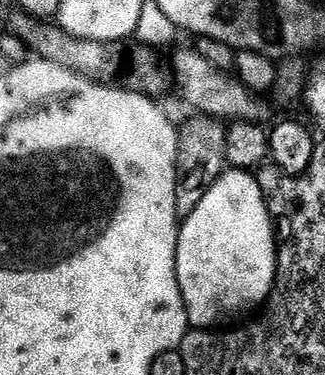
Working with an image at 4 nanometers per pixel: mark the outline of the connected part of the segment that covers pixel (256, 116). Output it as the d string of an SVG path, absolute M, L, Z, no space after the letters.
M193 47L182 48L174 56L174 64L172 63L172 80L176 85L176 92L183 96L192 107L195 108L195 113L201 114L206 118L213 118L219 122L246 121L252 124L262 122L266 116L267 105L262 105L255 93L249 92L237 78L229 71L222 71L200 55Z

